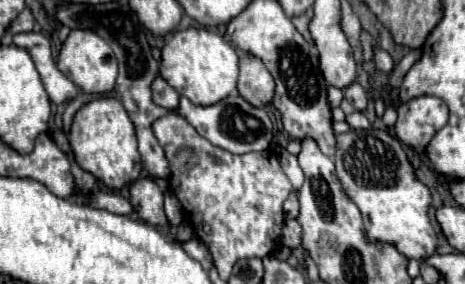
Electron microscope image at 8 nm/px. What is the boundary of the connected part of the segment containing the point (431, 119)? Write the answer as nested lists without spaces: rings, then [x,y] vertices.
[[[416,97],[398,105],[396,119],[396,137],[410,145],[418,155],[426,153],[428,143],[436,135],[438,129],[448,121],[448,107],[438,97]]]

